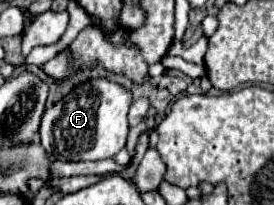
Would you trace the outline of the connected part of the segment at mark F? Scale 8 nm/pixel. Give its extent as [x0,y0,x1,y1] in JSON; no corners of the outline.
[40,78,132,160]

